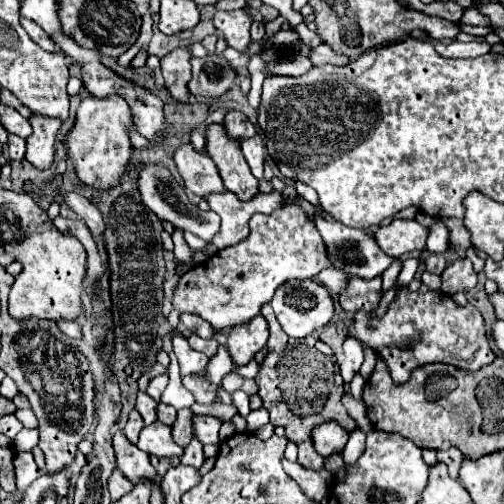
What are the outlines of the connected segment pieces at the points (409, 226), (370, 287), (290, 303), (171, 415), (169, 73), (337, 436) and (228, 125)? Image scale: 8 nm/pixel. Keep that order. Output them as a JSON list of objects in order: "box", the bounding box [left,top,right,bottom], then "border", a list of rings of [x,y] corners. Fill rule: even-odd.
[{"box":[375,219,429,257],"border":[[[393,219],[387,227],[379,227],[379,231],[375,233],[375,241],[387,255],[399,257],[403,253],[423,251],[427,235],[429,229],[419,225],[415,219]]]},{"box":[339,277,381,311],"border":[[[351,277],[347,289],[339,295],[339,303],[343,311],[373,311],[381,299],[381,277],[375,279],[361,279]]]},{"box":[271,279,333,337],"border":[[[313,279],[309,281],[287,281],[285,285],[281,285],[281,289],[277,289],[277,293],[273,295],[271,307],[277,315],[277,321],[281,323],[283,331],[289,337],[307,337],[311,333],[315,333],[317,329],[321,329],[323,325],[327,325],[333,317],[333,299],[329,295],[329,291],[315,283]]]},{"box":[157,403,177,425],"border":[[[159,403],[159,409],[157,409],[157,419],[165,425],[173,425],[175,419],[177,419],[177,411],[171,407],[171,405],[165,405],[165,403]]]},{"box":[161,47,191,101],"border":[[[179,47],[161,59],[165,87],[179,101],[189,99],[189,89],[187,89],[187,83],[191,77],[189,61],[191,61],[191,51],[187,47]]]},{"box":[313,421,349,457],"border":[[[325,421],[313,429],[313,443],[317,453],[329,457],[331,453],[343,451],[349,433],[335,421]]]},{"box":[225,111,255,139],"border":[[[229,111],[225,117],[225,129],[231,137],[241,139],[241,137],[251,137],[255,135],[255,127],[253,123],[247,119],[245,113],[241,111]]]}]

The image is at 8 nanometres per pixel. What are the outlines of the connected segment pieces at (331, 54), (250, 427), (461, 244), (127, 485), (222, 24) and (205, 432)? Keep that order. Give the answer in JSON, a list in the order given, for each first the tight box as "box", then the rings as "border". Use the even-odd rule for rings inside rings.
[{"box":[309,45,349,67],"border":[[[319,45],[319,47],[311,49],[309,59],[313,61],[313,65],[325,65],[325,63],[331,63],[331,65],[339,65],[339,67],[341,67],[341,65],[347,65],[347,63],[349,63],[347,57],[335,53],[335,51],[333,51],[331,47],[327,47],[327,45]]]},{"box":[245,407,269,433],"border":[[[261,407],[261,409],[257,409],[257,411],[251,411],[251,413],[245,417],[245,421],[247,421],[247,431],[249,431],[249,433],[255,433],[259,427],[263,427],[263,425],[269,423],[269,413]]]},{"box":[441,217,471,257],"border":[[[455,217],[441,219],[441,221],[449,229],[449,243],[451,243],[451,247],[457,251],[459,257],[465,257],[465,249],[471,245],[471,241],[469,241],[469,233],[467,233],[463,221],[461,219],[455,219]]]},{"box":[107,469,133,501],"border":[[[115,469],[113,475],[109,477],[107,487],[109,487],[109,493],[111,493],[111,501],[117,501],[117,499],[121,499],[125,493],[129,493],[133,489],[133,483],[119,469]]]},{"box":[213,9,251,53],"border":[[[239,9],[239,11],[217,11],[213,17],[213,23],[225,35],[225,41],[229,47],[237,49],[239,53],[245,51],[245,47],[251,41],[251,37],[249,37],[251,19],[247,17],[247,13],[243,9]]]},{"box":[193,415,221,445],"border":[[[195,415],[193,417],[193,433],[195,437],[205,445],[205,443],[219,443],[219,427],[221,419],[213,415]]]}]

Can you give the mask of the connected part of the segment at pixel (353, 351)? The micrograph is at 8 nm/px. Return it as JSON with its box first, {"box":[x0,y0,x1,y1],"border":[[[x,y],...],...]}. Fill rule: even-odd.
{"box":[340,337,364,383],"border":[[[346,337],[343,343],[344,359],[340,363],[340,373],[345,383],[350,383],[364,362],[362,344],[353,337]]]}

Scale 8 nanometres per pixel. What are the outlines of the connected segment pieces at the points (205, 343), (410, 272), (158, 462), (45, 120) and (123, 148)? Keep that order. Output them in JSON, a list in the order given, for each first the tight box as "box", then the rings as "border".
[{"box":[189,333,217,357],"border":[[[195,333],[189,337],[189,345],[193,347],[193,349],[199,349],[199,351],[203,351],[207,357],[211,357],[215,351],[217,351],[217,341],[215,339],[199,339]]]},{"box":[395,258,419,297],"border":[[[409,258],[403,262],[402,269],[397,278],[395,297],[397,297],[400,294],[400,292],[409,285],[411,280],[414,278],[418,265],[419,260],[416,258]]]},{"box":[149,457,179,477],"border":[[[149,457],[149,461],[151,461],[151,465],[155,467],[157,475],[163,477],[171,467],[177,467],[179,457],[175,457],[175,459],[171,459],[171,457]]]},{"box":[25,115,61,169],"border":[[[31,115],[29,123],[33,127],[33,133],[27,137],[25,159],[31,161],[37,169],[49,169],[53,163],[55,133],[61,127],[61,121],[57,117]]]},{"box":[65,95,137,189],"border":[[[109,95],[105,99],[85,97],[77,107],[77,119],[65,137],[67,159],[73,163],[77,179],[91,189],[111,189],[121,183],[127,165],[133,157],[131,131],[137,129],[129,105],[117,97]]]}]

